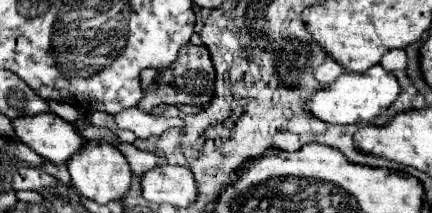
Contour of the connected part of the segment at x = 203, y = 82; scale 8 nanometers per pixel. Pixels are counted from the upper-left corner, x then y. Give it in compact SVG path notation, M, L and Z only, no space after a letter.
M186 44L182 46L176 64L172 64L162 80L162 86L154 88L152 82L158 76L156 70L146 70L142 74L142 88L146 88L146 96L138 102L138 108L144 112L150 112L154 106L158 104L194 104L194 106L206 106L212 102L214 98L214 84L216 84L216 72L214 72L214 64L212 64L212 56L208 52L208 48L202 46L194 46L194 44Z

